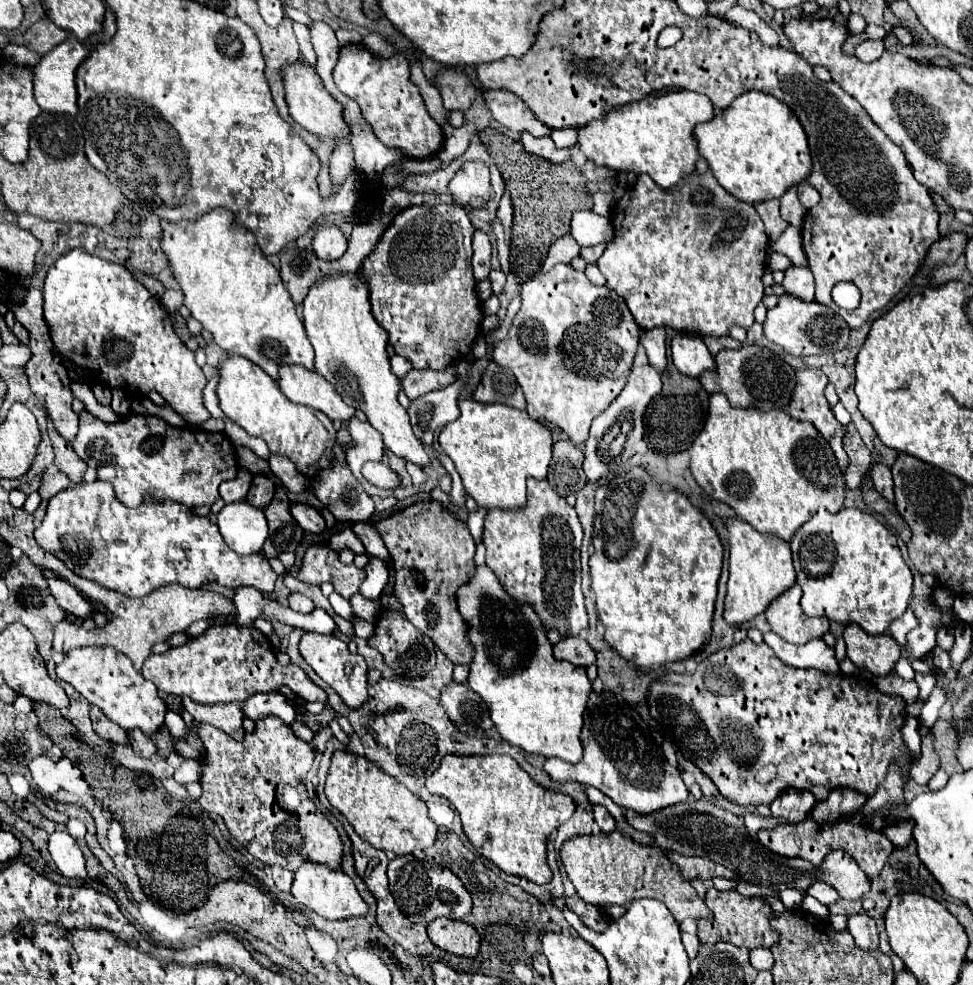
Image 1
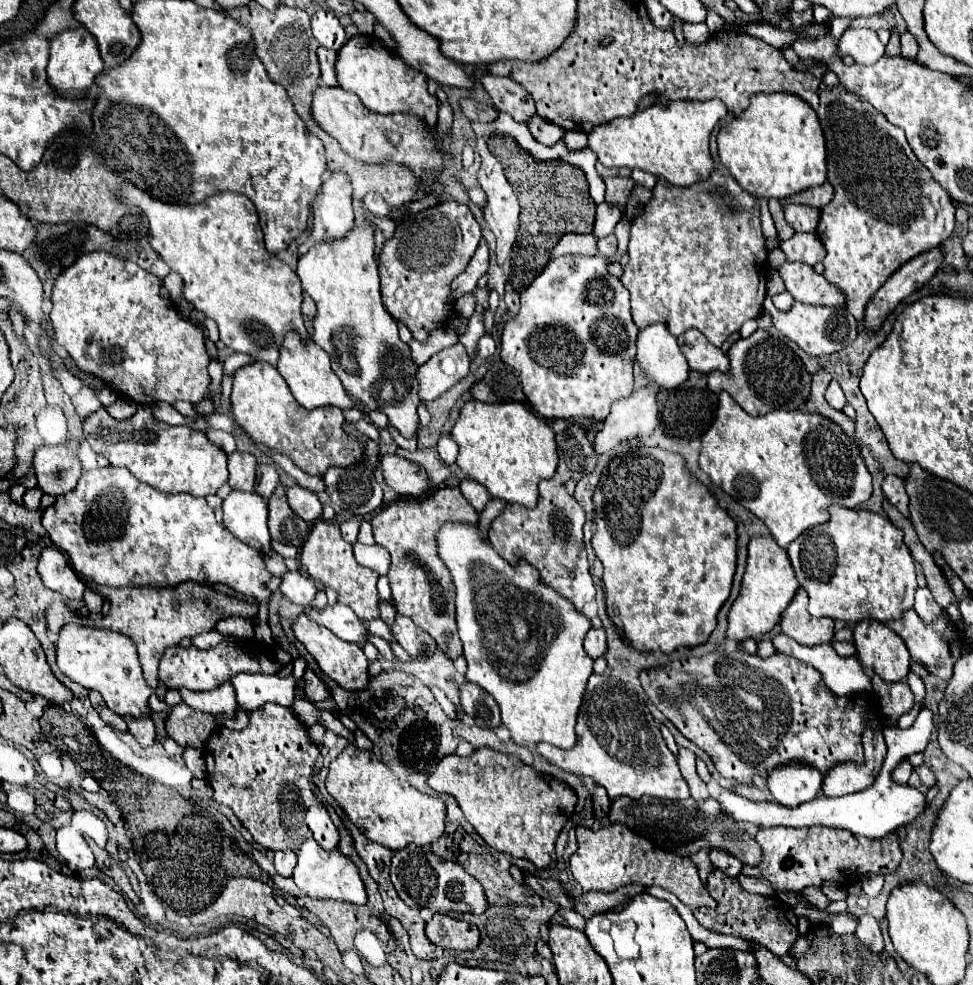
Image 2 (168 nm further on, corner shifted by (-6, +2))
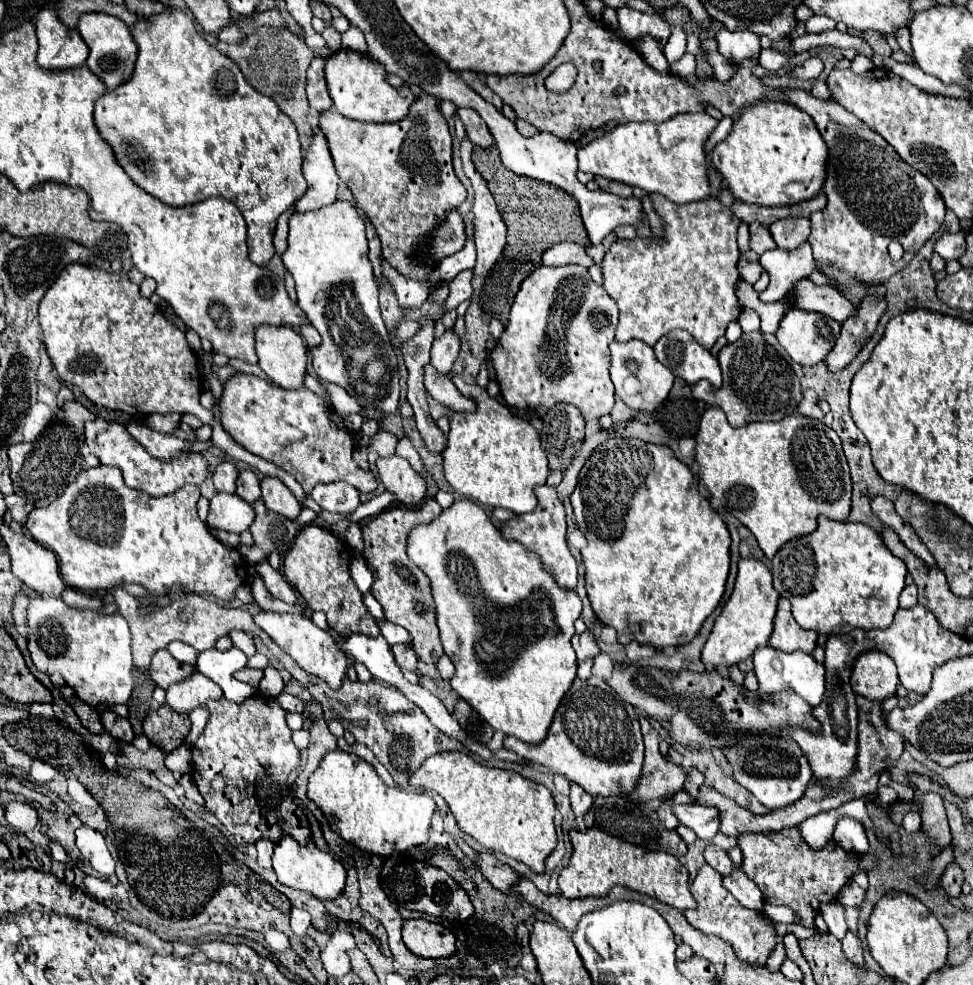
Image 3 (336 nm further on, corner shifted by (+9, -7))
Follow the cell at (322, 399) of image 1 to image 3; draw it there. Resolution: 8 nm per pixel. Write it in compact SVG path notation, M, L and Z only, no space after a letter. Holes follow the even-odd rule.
M259 326L255 334L259 366L267 374L267 378L285 390L303 388L307 374L307 348L299 332L295 332L291 326Z

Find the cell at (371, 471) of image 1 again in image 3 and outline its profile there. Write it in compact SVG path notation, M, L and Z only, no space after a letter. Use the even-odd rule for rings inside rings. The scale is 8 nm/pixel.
M399 456L391 458L377 458L377 472L379 480L383 482L385 490L395 496L397 502L405 506L417 506L425 496L425 480L409 466L407 460Z

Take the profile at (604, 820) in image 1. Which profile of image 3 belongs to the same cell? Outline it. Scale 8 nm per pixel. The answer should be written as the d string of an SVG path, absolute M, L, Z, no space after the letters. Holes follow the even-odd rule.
M571 784L571 796L569 798L571 798L571 808L573 808L575 816L579 816L579 818L583 818L593 806L593 798L577 784Z

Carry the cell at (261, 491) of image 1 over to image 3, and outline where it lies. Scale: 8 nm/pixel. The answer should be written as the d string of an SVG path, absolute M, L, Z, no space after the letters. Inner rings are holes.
M241 470L239 472L237 494L249 504L253 504L255 500L261 498L261 482L253 470Z

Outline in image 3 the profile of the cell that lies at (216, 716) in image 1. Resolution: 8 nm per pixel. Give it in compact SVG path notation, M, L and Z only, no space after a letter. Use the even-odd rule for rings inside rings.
M201 672L193 674L189 682L179 682L177 686L169 686L167 690L167 704L179 712L179 714L189 714L195 708L205 708L207 700L219 700L223 698L221 688L205 678Z

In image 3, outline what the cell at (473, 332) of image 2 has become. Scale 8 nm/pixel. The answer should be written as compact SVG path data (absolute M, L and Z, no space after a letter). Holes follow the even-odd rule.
M454 375L452 381L464 396L476 400L477 412L451 414L447 448L441 452L445 480L455 492L481 504L501 506L515 514L531 512L537 506L533 488L545 484L549 474L537 430L499 400L489 398L485 389L478 385L468 387L459 375Z

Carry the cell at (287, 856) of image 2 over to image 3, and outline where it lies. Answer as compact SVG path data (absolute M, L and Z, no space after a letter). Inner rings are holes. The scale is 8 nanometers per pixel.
M261 840L261 842L255 844L255 848L257 848L257 862L259 862L259 866L271 870L271 868L273 868L273 866L271 866L271 860L273 860L275 844L269 842L269 840Z

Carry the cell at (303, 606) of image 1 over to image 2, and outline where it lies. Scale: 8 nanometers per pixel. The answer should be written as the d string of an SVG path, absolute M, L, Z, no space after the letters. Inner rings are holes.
M286 571L282 575L282 583L278 589L286 599L290 599L292 603L300 603L300 605L310 603L316 595L314 583L308 577L300 575L298 571Z

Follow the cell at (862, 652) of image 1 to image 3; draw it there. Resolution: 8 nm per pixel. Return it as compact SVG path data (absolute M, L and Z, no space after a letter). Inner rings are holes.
M867 650L855 658L851 686L855 694L869 700L885 700L895 694L899 684L895 662L879 650Z

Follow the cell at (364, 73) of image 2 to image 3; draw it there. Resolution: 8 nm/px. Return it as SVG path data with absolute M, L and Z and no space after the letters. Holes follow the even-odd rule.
M339 50L325 60L325 78L329 96L333 100L333 108L351 120L361 122L399 122L407 116L409 106L415 102L415 94L409 88L393 88L387 82L387 72L381 62L375 62L371 56Z

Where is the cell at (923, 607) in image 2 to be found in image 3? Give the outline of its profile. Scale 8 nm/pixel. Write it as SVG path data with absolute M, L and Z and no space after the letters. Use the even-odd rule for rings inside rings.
M911 584L911 586L905 586L901 596L899 596L899 606L901 608L913 608L917 604L917 586Z

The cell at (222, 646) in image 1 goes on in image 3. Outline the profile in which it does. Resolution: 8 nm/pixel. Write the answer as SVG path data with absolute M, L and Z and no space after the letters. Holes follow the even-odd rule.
M159 650L151 660L151 680L163 690L167 690L167 686L171 684L187 680L193 672L193 666L177 662L167 650Z

